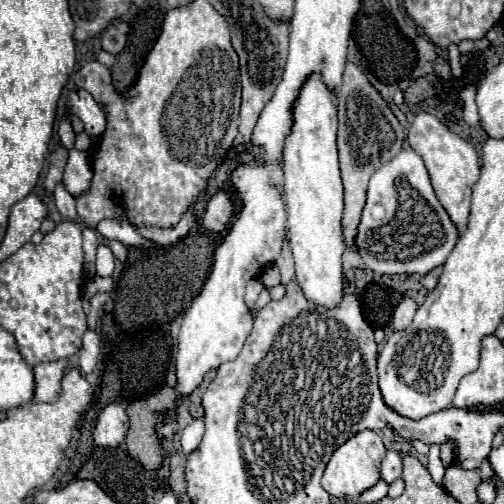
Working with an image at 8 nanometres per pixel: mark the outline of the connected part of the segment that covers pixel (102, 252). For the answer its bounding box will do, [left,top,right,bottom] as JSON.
[96,244,116,276]

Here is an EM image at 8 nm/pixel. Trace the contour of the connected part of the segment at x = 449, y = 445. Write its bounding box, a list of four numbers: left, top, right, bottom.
[440,442,454,468]

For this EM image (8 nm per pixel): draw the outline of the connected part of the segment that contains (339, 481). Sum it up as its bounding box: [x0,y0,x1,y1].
[322,430,386,500]

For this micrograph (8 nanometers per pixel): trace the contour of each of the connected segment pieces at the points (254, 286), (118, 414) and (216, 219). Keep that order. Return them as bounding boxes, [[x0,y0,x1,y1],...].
[[246,280,264,308],[94,402,130,448],[202,190,234,232]]

